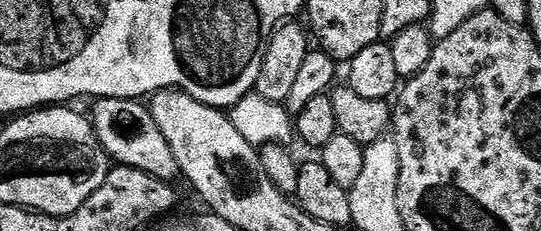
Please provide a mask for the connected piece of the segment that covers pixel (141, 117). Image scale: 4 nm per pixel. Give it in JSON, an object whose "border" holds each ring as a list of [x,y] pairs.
{"border":[[[121,98],[96,99],[89,111],[91,126],[97,136],[97,142],[111,157],[116,165],[141,170],[158,180],[175,182],[181,173],[177,166],[177,158],[173,158],[173,150],[169,150],[169,142],[165,142],[165,134],[153,122],[150,107],[142,99],[122,100]]]}

